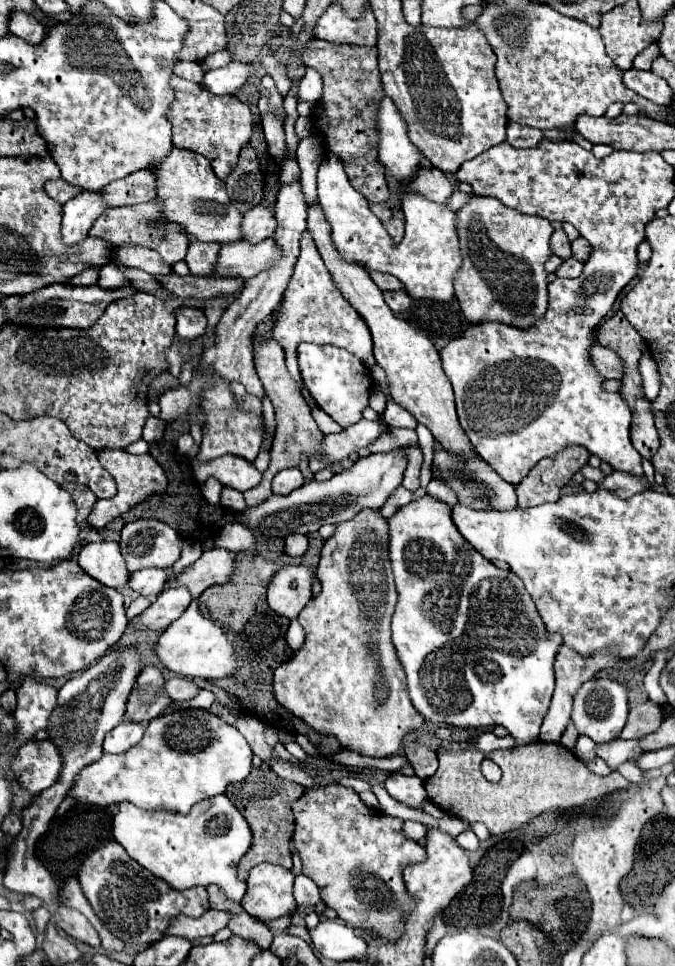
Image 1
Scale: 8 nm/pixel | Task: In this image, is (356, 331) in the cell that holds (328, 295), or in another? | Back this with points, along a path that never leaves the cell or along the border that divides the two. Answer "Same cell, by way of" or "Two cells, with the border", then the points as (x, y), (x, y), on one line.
Same cell, by way of (342, 313)

